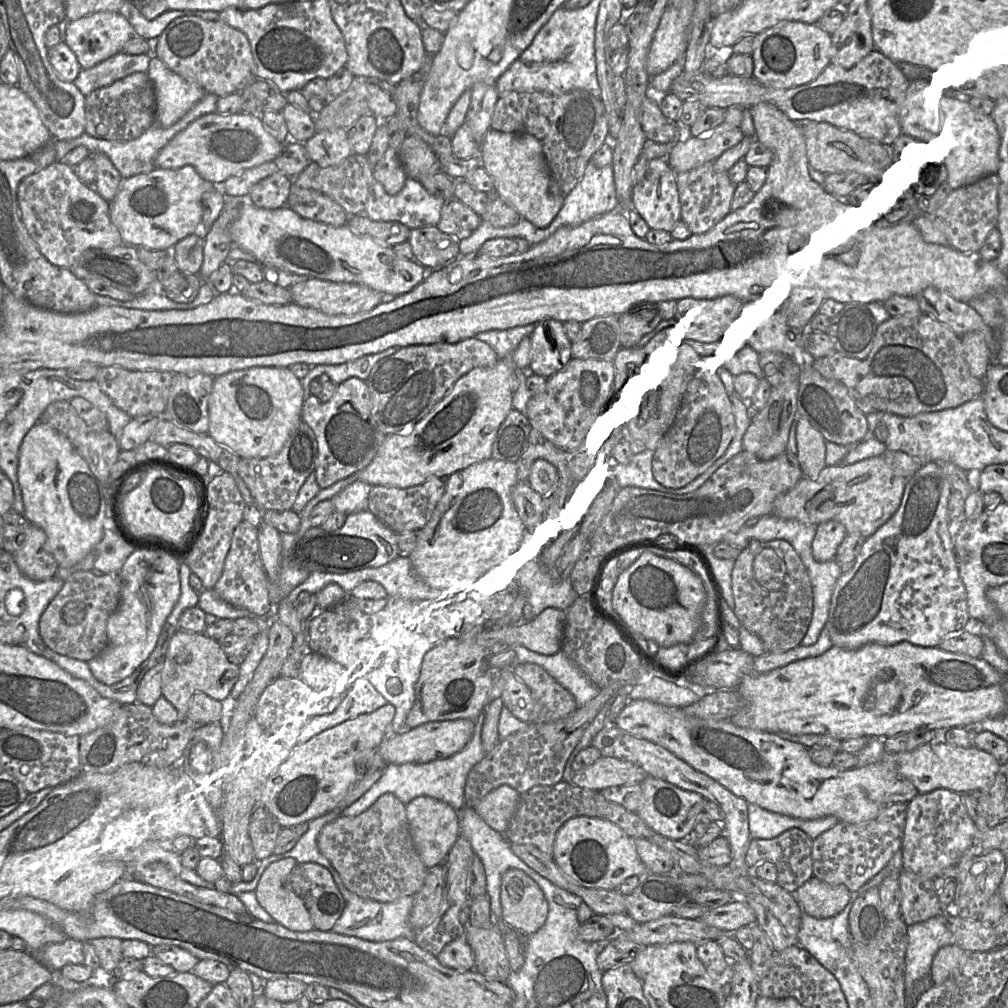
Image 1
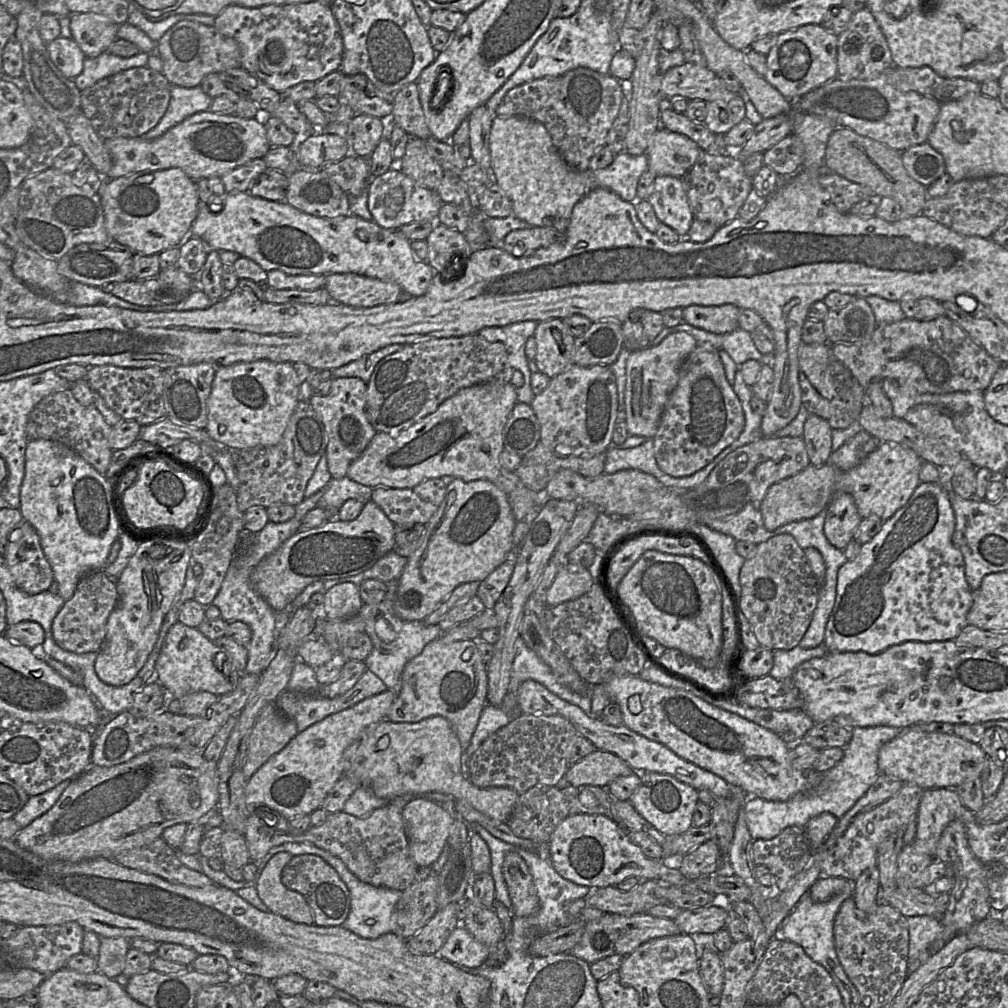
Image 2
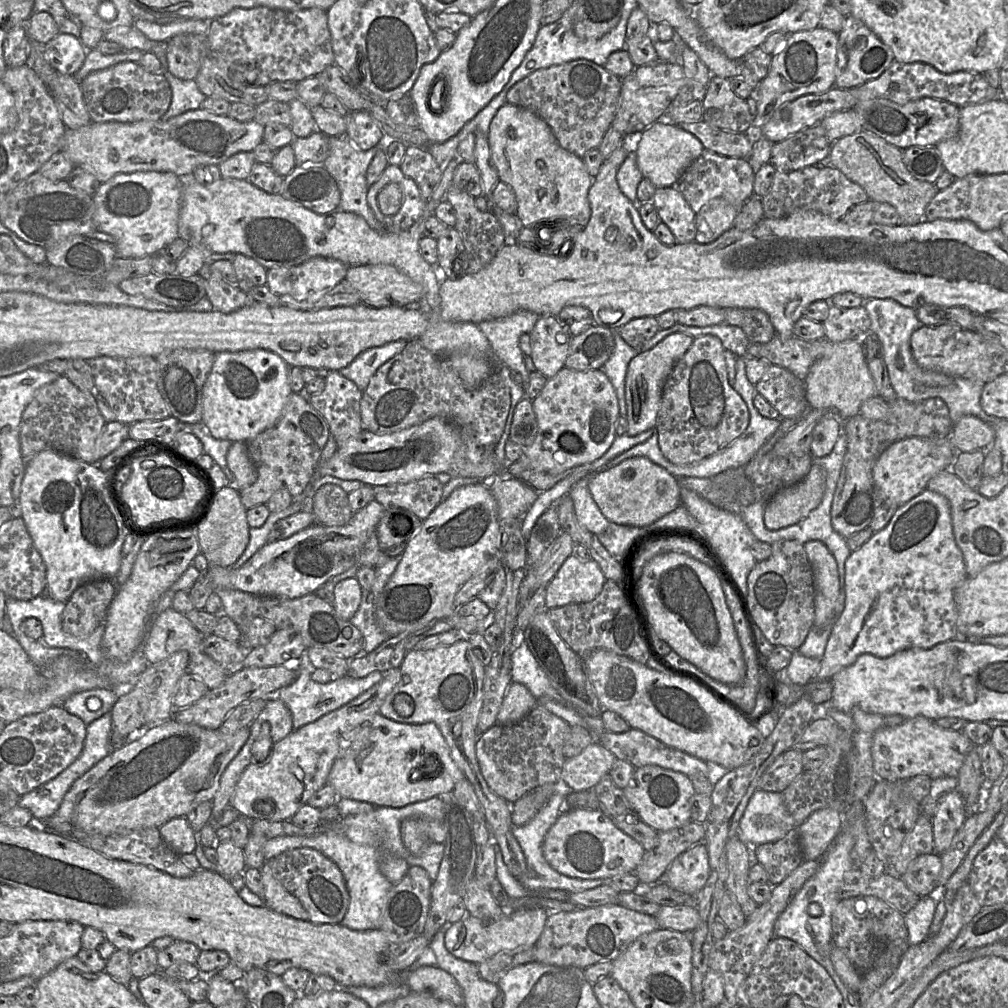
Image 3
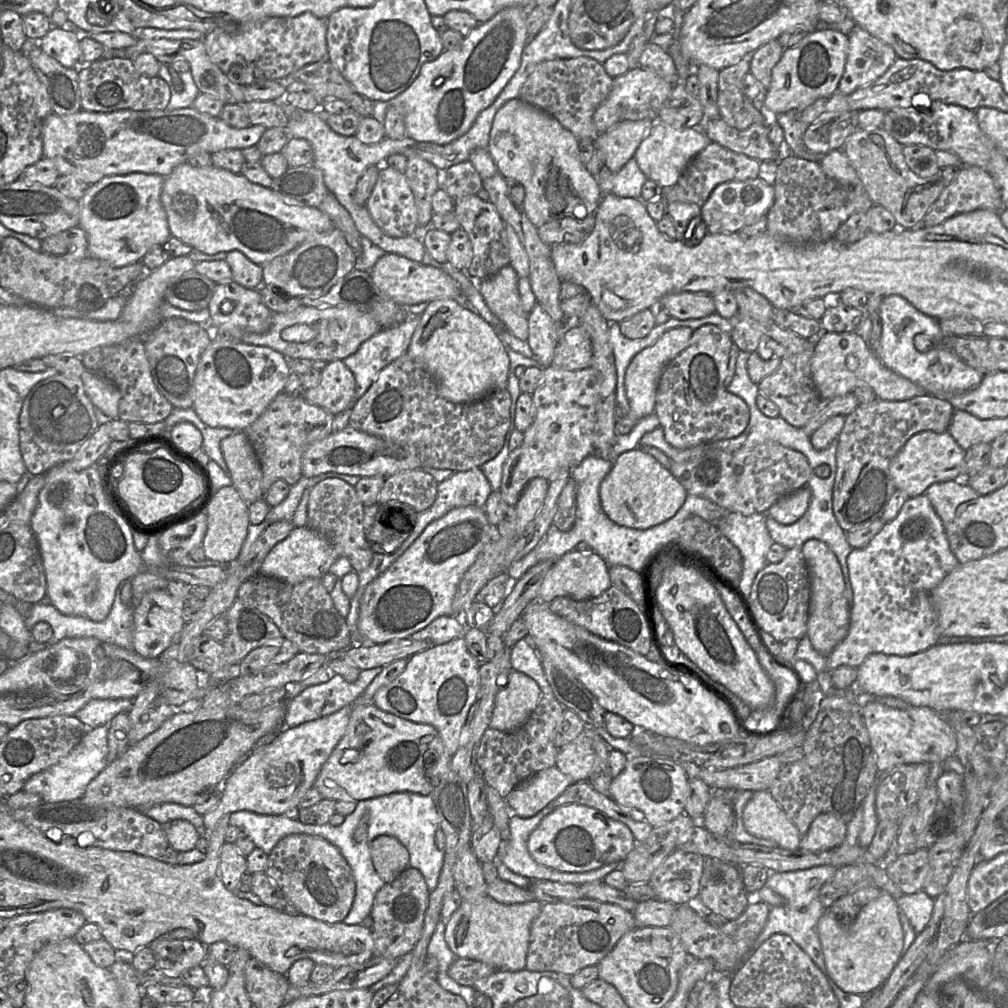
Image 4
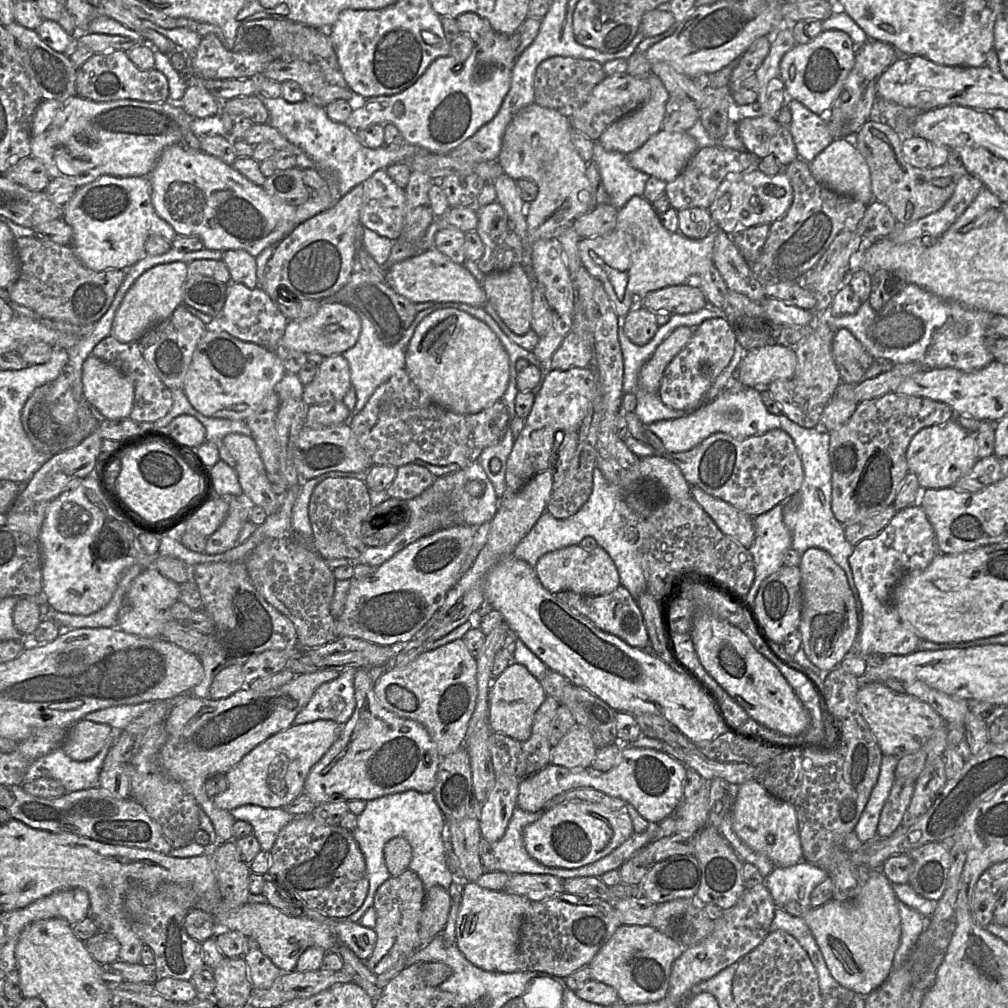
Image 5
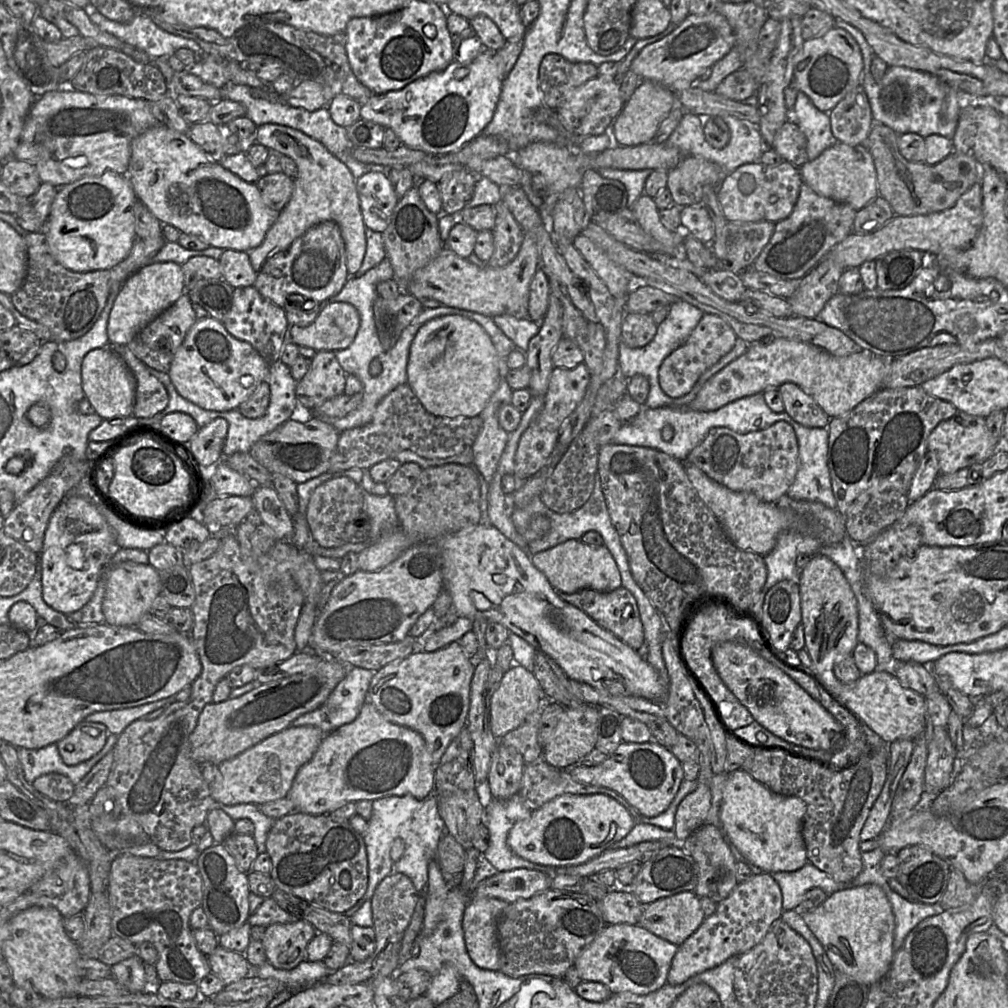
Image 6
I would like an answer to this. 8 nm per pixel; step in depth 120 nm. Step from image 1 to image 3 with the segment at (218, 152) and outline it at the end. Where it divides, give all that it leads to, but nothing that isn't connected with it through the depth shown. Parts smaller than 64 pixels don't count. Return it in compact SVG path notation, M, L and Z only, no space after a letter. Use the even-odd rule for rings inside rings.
M198 108L166 121L91 122L78 129L66 128L61 152L75 167L91 172L100 183L117 174L146 171L191 177L199 166L219 165L238 152L252 152L263 142L264 127L253 119L240 122L228 115Z

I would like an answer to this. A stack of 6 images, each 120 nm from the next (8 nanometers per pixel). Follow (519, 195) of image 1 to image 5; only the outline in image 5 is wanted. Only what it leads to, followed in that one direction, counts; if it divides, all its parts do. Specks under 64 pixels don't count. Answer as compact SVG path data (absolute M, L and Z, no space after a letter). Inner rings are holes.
M532 103L513 117L502 139L497 161L504 173L515 181L530 178L538 186L537 197L526 207L527 251L524 249L522 265L528 275L532 244L557 236L561 229L597 206L594 191L586 175L587 163L571 141L571 129L566 115Z

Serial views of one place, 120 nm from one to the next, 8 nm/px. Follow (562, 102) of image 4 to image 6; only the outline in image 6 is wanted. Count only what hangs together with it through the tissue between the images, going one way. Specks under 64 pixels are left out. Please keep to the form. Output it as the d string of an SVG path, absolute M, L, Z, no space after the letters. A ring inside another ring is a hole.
M547 54L539 69L539 86L546 105L556 110L575 88L598 75L598 67L592 63L572 63L559 54Z

